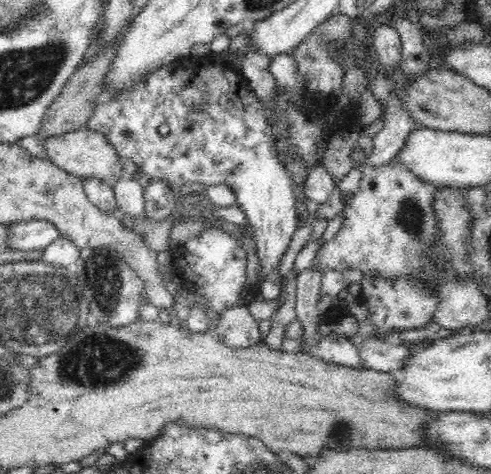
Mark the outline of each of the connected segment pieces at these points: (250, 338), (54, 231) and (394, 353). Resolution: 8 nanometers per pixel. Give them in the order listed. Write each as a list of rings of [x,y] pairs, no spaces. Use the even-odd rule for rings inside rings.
[[[246,305],[219,314],[215,322],[214,336],[231,348],[248,349],[264,343],[258,329],[258,321],[252,317]]]
[[[28,220],[11,223],[5,248],[44,250],[46,246],[50,246],[60,236],[57,226],[47,220]]]
[[[357,333],[350,340],[360,355],[360,367],[376,371],[390,373],[404,368],[404,362],[412,352],[406,343],[376,339],[368,333]]]

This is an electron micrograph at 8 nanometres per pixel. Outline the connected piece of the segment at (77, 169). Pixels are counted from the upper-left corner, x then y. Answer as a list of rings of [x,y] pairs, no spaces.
[[[82,128],[74,130],[72,132],[66,132],[62,136],[50,136],[46,140],[42,140],[42,145],[44,146],[47,156],[50,161],[52,161],[58,168],[63,171],[70,173],[72,176],[84,179],[84,178],[98,178],[109,184],[114,188],[120,180],[120,177],[125,176],[123,171],[123,159],[118,154],[118,151],[112,146],[112,143],[106,138],[106,135],[90,130],[88,128]]]

